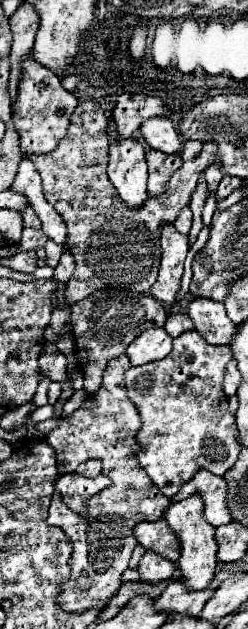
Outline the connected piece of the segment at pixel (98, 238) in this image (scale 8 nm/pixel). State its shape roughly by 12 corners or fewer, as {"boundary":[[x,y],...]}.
{"boundary":[[80,102],[30,156],[68,226],[70,306],[150,292],[160,228],[190,204],[216,142],[128,208],[106,176],[108,120]]}

